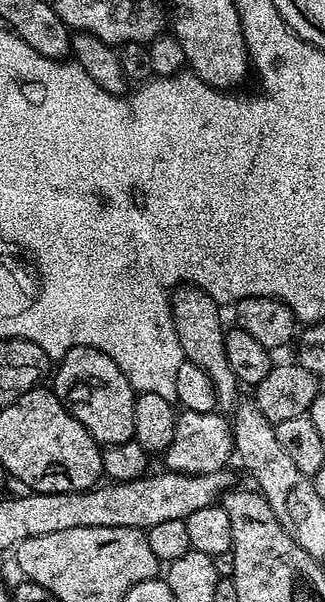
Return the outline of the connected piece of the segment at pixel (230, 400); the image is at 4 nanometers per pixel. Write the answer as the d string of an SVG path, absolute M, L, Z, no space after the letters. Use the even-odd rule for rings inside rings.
M192 284L178 287L171 295L171 314L183 359L208 372L208 380L212 380L212 388L216 388L217 409L222 412L233 412L240 401L240 383L236 372L232 372L232 364L228 364L228 356L224 352L226 328L225 325L222 326L220 310L221 307L214 298Z

